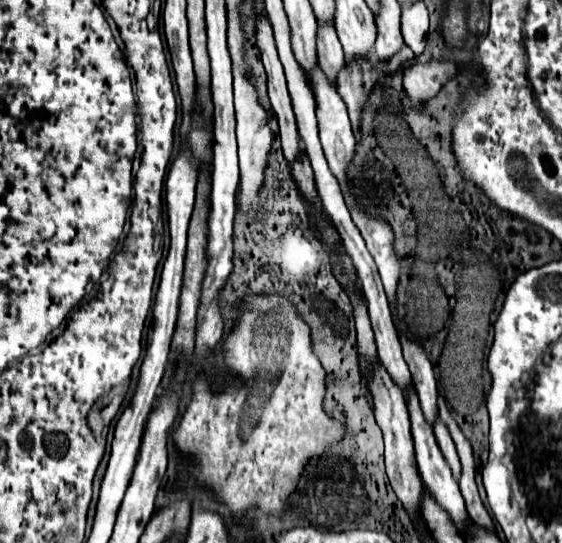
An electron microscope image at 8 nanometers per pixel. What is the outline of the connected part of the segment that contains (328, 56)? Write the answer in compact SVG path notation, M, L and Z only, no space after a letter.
M318 27L318 61L326 67L326 75L336 87L338 71L344 67L344 53L332 27Z

